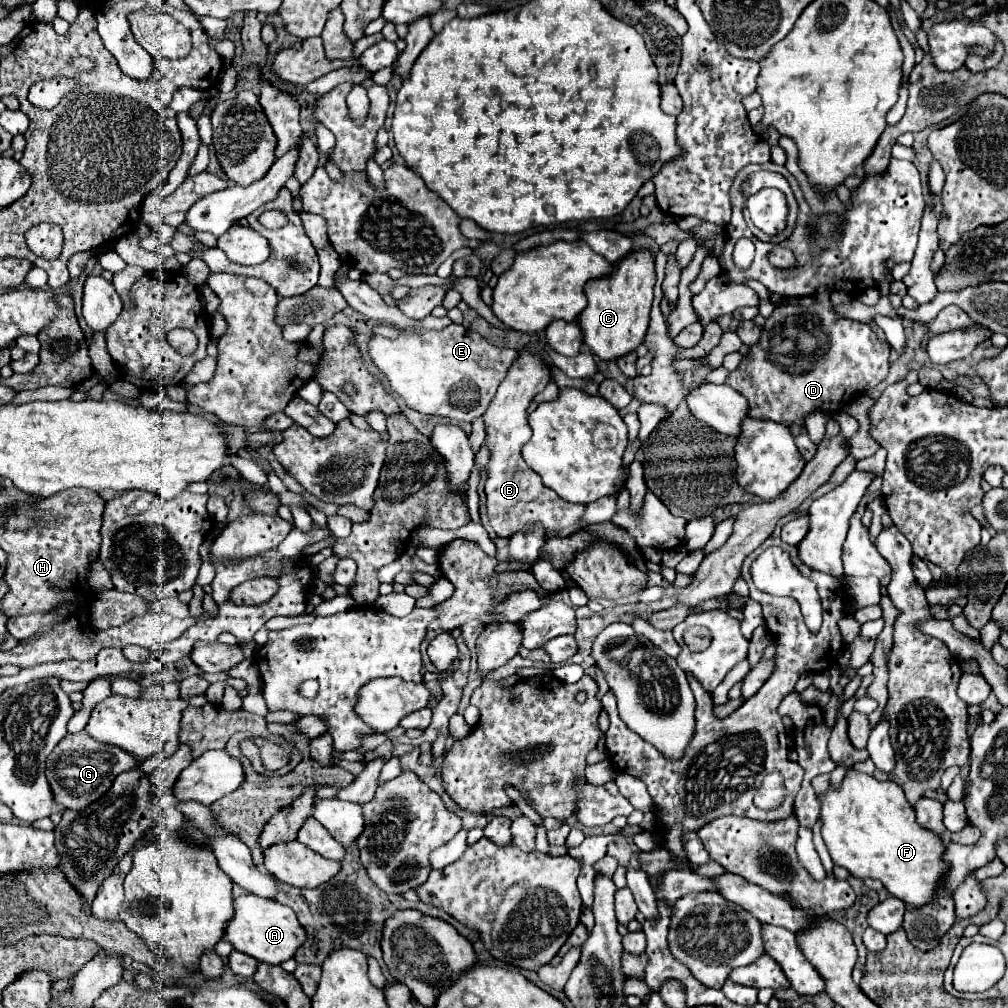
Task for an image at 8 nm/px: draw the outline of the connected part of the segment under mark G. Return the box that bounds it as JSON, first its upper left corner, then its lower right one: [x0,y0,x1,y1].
[47,730,137,810]

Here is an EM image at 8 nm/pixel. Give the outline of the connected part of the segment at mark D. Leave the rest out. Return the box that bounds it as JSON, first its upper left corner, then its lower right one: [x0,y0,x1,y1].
[727,288,889,426]

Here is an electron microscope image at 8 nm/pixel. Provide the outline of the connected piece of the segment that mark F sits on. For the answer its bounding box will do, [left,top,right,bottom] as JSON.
[817,770,945,906]

